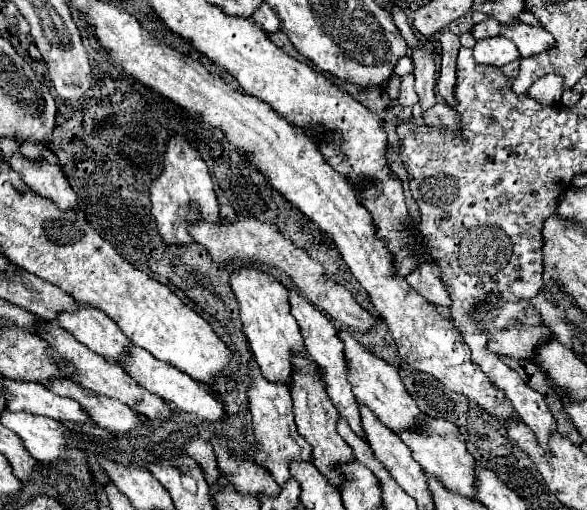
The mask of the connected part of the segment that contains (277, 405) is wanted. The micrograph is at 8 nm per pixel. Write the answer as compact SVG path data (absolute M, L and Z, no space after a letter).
M254 359L248 361L248 377L250 377L250 389L248 389L248 405L252 413L252 435L256 441L254 449L254 461L264 465L276 479L278 485L286 483L290 479L290 459L306 459L310 461L312 447L310 443L298 435L294 415L292 415L292 397L286 383L272 383L264 379Z

